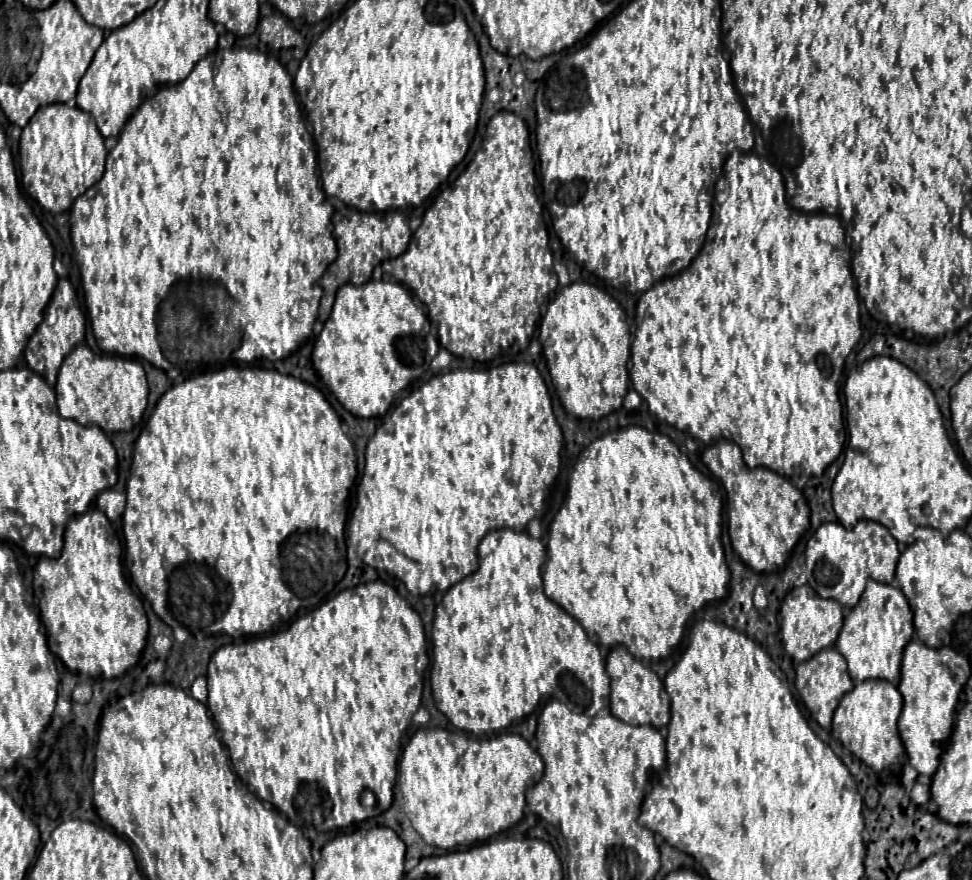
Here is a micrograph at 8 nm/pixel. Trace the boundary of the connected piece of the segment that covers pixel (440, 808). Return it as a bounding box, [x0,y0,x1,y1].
[393,728,541,850]

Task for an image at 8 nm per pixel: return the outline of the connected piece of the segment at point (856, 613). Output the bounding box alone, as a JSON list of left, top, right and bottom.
[837,580,913,684]

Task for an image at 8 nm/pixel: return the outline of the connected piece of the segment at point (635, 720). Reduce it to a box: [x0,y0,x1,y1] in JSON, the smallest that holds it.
[605,646,671,724]

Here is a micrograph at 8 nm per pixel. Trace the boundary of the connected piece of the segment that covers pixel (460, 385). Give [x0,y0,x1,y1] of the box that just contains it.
[349,362,563,596]

